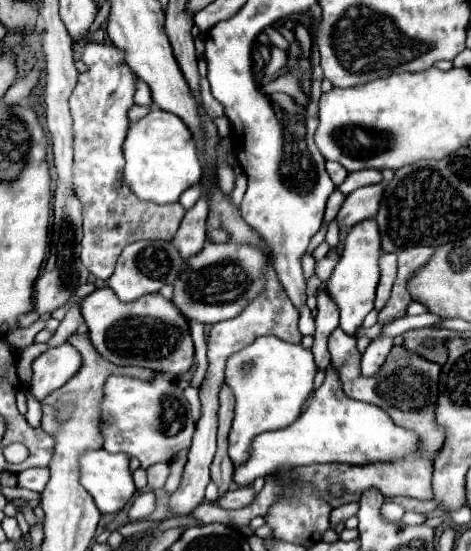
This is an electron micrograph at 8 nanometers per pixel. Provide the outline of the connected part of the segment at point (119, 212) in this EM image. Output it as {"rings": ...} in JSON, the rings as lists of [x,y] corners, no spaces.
{"rings":[[[84,44],[82,62],[86,66],[78,76],[78,84],[70,96],[70,112],[74,118],[74,186],[82,204],[84,238],[80,262],[96,278],[108,280],[120,252],[136,240],[172,240],[186,210],[176,204],[140,202],[132,196],[124,180],[122,144],[128,134],[128,110],[134,106],[136,74],[124,64],[124,52],[114,44]]]}

